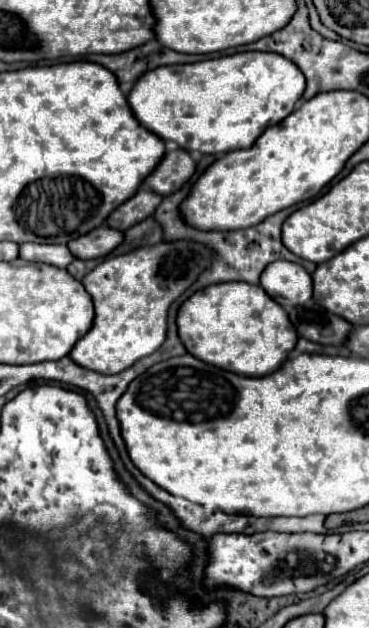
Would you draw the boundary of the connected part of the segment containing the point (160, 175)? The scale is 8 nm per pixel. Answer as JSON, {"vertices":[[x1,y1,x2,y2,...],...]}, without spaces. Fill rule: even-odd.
{"vertices":[[175,148,165,152,157,168,143,180,143,184,161,196,167,196,179,190,181,184,187,182,193,172,195,172,195,162,189,156,189,152]]}

